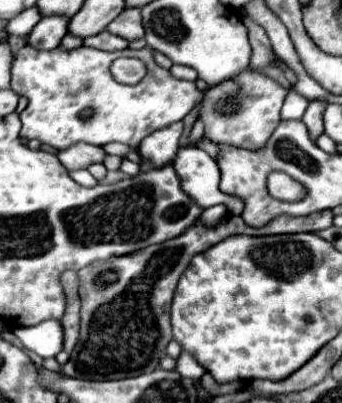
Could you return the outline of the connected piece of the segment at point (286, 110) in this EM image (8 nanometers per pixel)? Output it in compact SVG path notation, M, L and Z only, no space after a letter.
M291 89L285 99L285 105L281 109L281 119L301 119L307 105L309 105L309 101Z

